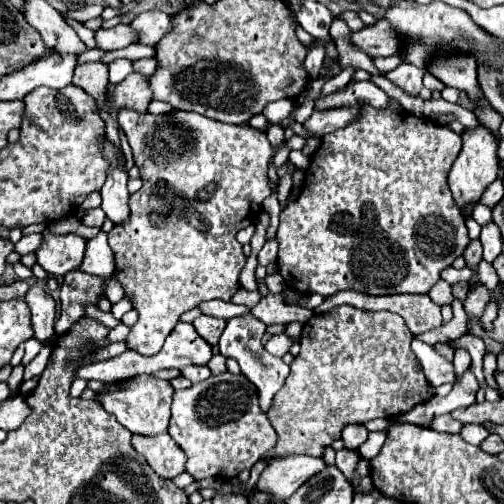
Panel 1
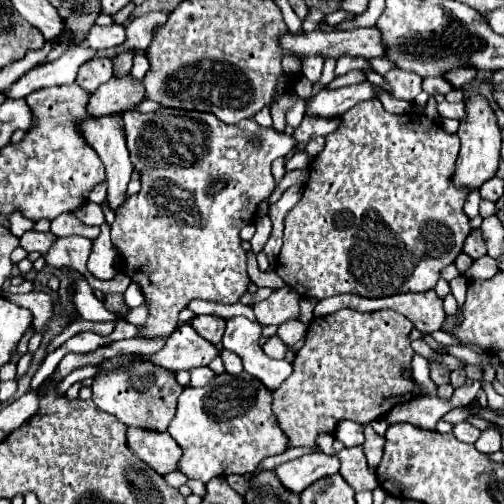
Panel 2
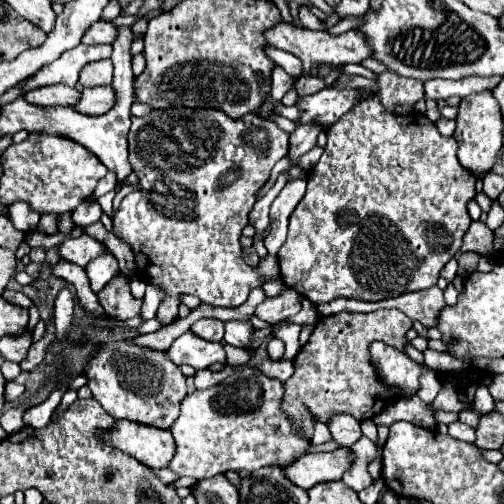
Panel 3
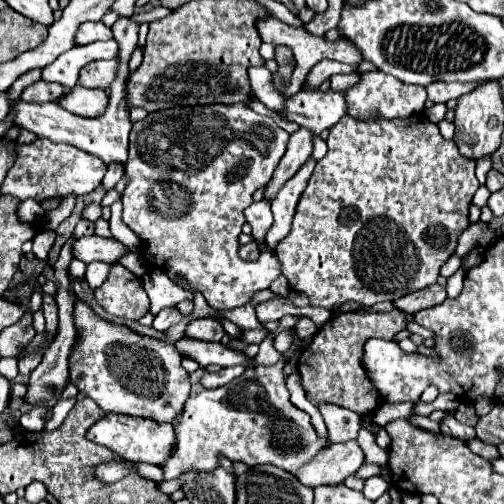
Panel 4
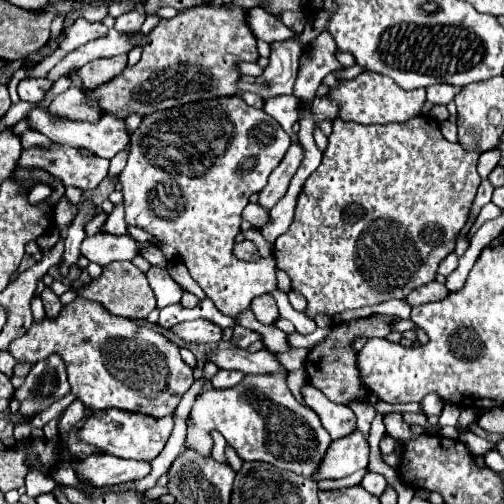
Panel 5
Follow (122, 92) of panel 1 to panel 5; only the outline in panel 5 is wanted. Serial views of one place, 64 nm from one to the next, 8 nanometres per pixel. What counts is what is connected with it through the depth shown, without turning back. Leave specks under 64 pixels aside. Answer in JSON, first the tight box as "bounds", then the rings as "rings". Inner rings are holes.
{"bounds":[48,86,100,122],"rings":[[[70,86],[66,92],[58,94],[54,102],[50,104],[48,112],[58,118],[68,118],[68,120],[78,120],[78,122],[96,122],[100,120],[100,112],[94,104],[84,102],[84,88],[80,86]]]}

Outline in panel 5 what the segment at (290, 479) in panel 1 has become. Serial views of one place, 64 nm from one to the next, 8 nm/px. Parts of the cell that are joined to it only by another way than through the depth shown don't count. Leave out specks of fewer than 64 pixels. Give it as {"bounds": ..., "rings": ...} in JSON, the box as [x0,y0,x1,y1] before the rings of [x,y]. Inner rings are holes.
{"bounds":[316,430,370,480],"rings":[[[354,430],[348,436],[338,438],[330,444],[324,456],[324,464],[320,464],[320,476],[316,480],[344,478],[348,474],[364,470],[368,458],[370,458],[368,438],[360,430]]]}

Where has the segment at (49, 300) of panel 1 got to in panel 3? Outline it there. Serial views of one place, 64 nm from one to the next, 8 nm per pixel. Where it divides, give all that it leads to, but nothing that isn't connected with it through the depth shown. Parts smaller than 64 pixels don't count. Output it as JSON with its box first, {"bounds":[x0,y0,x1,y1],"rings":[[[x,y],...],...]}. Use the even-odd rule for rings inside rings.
{"bounds":[2,290,34,308],"rings":[[[6,290],[4,294],[2,294],[8,302],[12,302],[12,304],[18,304],[18,306],[24,306],[24,308],[30,308],[34,302],[26,296],[26,294],[22,294],[22,292],[14,292],[14,290]]]}

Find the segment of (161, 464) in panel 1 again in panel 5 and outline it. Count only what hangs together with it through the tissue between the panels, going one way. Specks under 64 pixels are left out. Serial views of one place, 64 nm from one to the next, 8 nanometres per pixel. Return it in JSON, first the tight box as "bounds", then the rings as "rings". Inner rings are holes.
{"bounds":[76,408,174,462],"rings":[[[112,408],[112,410],[94,410],[92,416],[88,416],[88,420],[84,422],[84,426],[76,432],[76,436],[80,442],[90,444],[104,454],[150,462],[162,452],[172,432],[172,426],[174,426],[172,416],[154,418],[154,416],[140,414],[140,412],[126,412],[126,410]]]}

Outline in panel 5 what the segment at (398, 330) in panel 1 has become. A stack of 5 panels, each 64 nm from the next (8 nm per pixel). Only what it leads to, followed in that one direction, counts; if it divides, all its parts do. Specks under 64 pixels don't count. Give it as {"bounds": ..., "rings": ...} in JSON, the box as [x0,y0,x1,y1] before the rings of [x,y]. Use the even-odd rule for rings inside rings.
{"bounds":[306,314,392,404],"rings":[[[382,314],[338,324],[324,342],[320,342],[308,352],[306,372],[310,384],[320,388],[330,400],[338,400],[340,404],[346,404],[348,400],[360,400],[366,394],[366,388],[360,384],[360,374],[356,372],[356,352],[350,348],[350,344],[356,336],[386,338],[390,334],[390,326],[392,326],[392,316],[382,316]]]}

